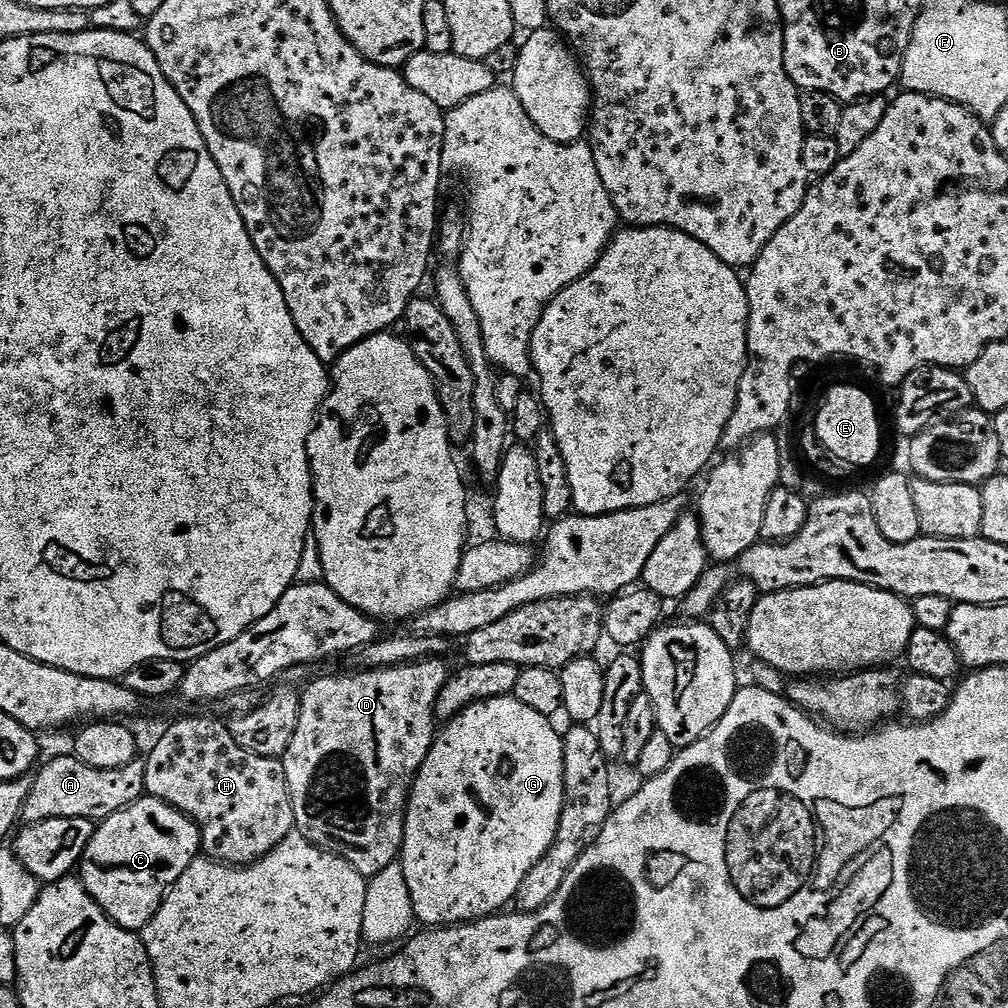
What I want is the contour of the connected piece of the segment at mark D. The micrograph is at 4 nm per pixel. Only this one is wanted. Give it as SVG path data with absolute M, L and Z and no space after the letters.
M429 658L393 668L355 670L356 672L348 672L345 676L324 676L321 680L314 681L308 689L303 689L298 714L298 730L294 730L294 738L290 738L290 746L282 757L286 770L286 782L290 786L290 802L296 819L295 831L305 836L311 844L326 848L346 862L350 862L350 866L354 866L354 870L358 870L358 874L366 878L371 878L374 874L382 874L386 866L397 863L400 852L404 849L404 814L408 810L408 795L412 793L416 772L422 766L432 741L436 738L438 731L436 702L442 686L446 686L450 675L450 668L447 668L444 662L440 658Z

